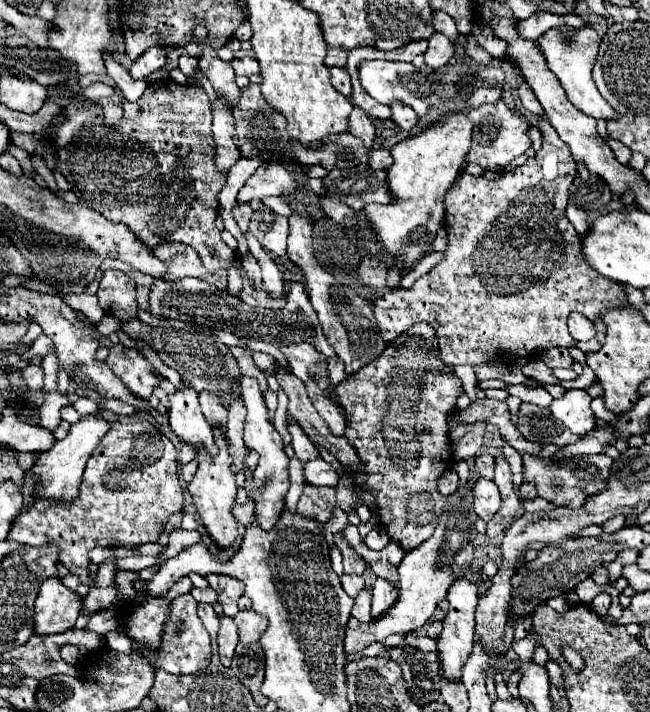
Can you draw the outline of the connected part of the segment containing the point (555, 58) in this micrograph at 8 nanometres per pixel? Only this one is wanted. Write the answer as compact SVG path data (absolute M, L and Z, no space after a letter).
M559 26L559 28L551 28L545 34L539 36L537 46L543 52L549 70L559 78L559 82L563 84L569 100L583 110L585 114L597 118L597 120L613 120L617 118L617 112L607 104L607 100L599 94L599 90L595 88L595 82L591 78L591 70L595 66L595 58L597 58L597 50L599 50L601 38L595 32L595 28L571 28L571 26Z

